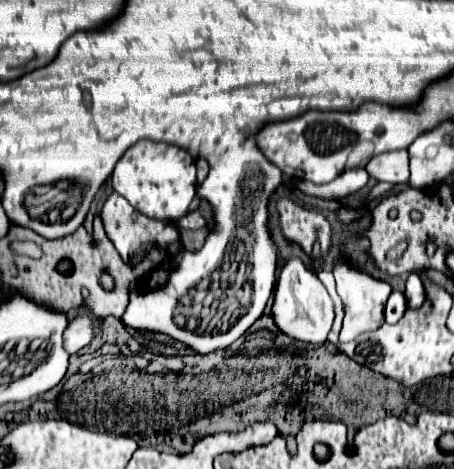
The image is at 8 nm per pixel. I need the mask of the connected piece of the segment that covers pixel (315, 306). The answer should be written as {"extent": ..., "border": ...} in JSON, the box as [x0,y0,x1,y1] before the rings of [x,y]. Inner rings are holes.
{"extent":[271,259,335,345],"border":[[[289,259],[281,271],[281,279],[275,291],[275,301],[271,307],[271,317],[277,329],[291,339],[313,345],[323,345],[327,341],[335,317],[333,301],[323,283],[317,279],[317,275],[313,275],[299,259]]]}

